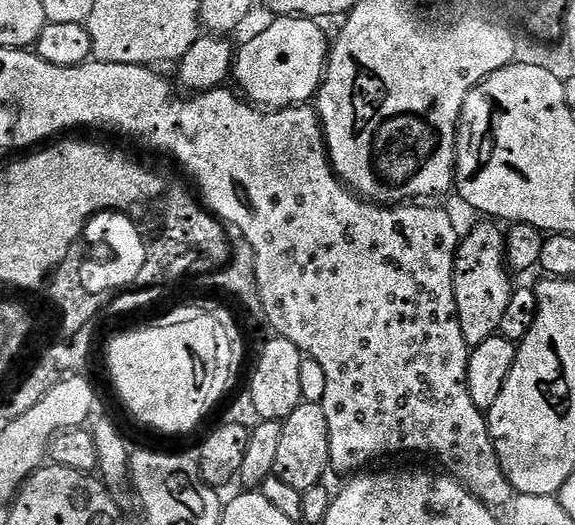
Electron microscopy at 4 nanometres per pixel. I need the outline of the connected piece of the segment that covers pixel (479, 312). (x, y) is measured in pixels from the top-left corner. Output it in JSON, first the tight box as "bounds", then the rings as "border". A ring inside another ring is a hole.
{"bounds":[454,220,514,348],"border":[[[480,220],[469,234],[465,233],[456,250],[454,264],[454,296],[458,304],[458,320],[462,324],[462,336],[469,348],[482,344],[482,340],[491,338],[497,333],[502,322],[502,315],[506,312],[506,304],[510,304],[510,296],[514,289],[514,281],[508,275],[510,266],[505,257],[505,231],[492,220]]]}

